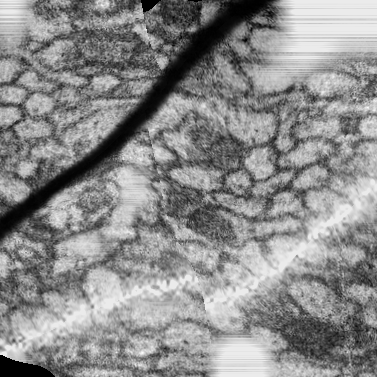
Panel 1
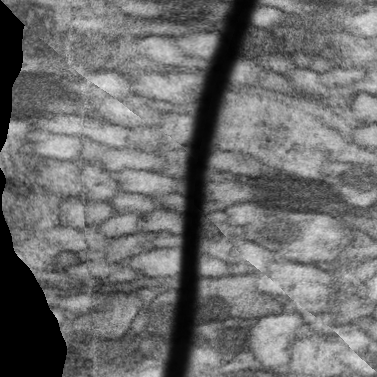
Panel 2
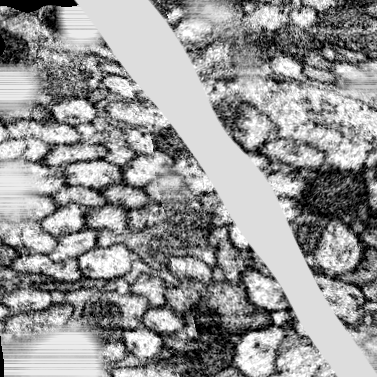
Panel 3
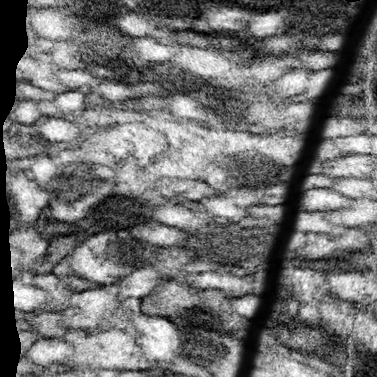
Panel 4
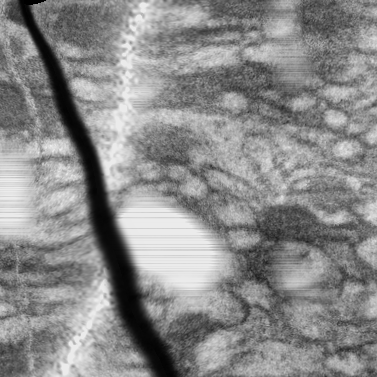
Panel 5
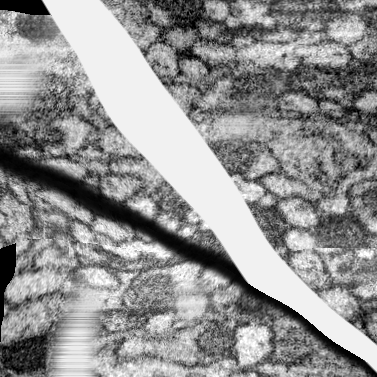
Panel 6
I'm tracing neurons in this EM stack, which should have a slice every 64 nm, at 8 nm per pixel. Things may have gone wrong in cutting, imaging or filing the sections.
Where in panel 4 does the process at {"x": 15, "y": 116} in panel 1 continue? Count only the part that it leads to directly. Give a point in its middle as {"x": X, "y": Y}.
{"x": 25, "y": 112}

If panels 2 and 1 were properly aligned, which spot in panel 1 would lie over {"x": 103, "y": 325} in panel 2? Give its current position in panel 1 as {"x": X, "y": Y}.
{"x": 337, "y": 318}

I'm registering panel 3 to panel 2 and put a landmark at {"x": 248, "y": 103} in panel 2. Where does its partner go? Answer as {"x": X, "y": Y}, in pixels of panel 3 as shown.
{"x": 291, "y": 92}

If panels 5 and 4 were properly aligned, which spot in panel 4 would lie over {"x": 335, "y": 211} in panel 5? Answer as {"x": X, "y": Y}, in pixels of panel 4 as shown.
{"x": 62, "y": 203}

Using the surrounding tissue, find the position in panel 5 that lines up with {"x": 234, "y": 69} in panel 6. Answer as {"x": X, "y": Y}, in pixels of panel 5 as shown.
{"x": 179, "y": 70}

